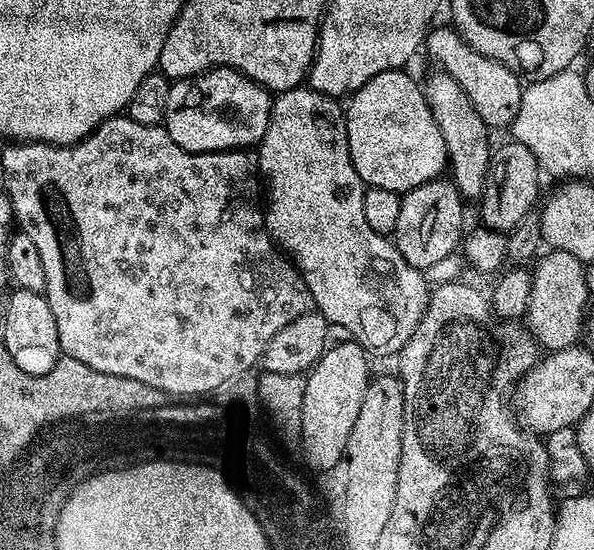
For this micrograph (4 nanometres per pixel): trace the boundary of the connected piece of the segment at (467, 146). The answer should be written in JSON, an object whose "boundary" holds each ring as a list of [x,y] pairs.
{"boundary":[[[441,70],[434,71],[427,78],[426,84],[424,80],[424,91],[428,106],[432,110],[432,118],[436,118],[436,126],[440,126],[440,134],[444,134],[449,175],[463,197],[481,197],[486,185],[486,175],[490,169],[491,129],[487,128],[484,118],[476,114],[476,106],[472,106],[468,94],[464,94],[462,87],[448,73]]]}

